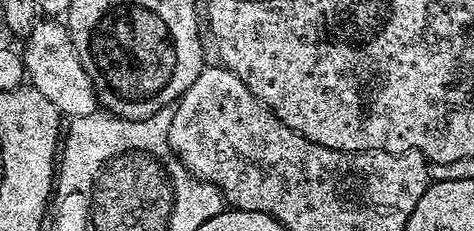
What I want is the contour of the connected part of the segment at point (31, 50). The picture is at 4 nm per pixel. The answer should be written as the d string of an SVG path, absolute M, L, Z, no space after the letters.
M55 19L36 20L31 33L25 38L25 44L27 46L21 49L21 56L30 84L41 91L41 95L45 95L45 99L49 99L49 103L53 103L64 118L87 117L96 112L95 88L85 67L81 67L81 59L73 47L66 24Z

